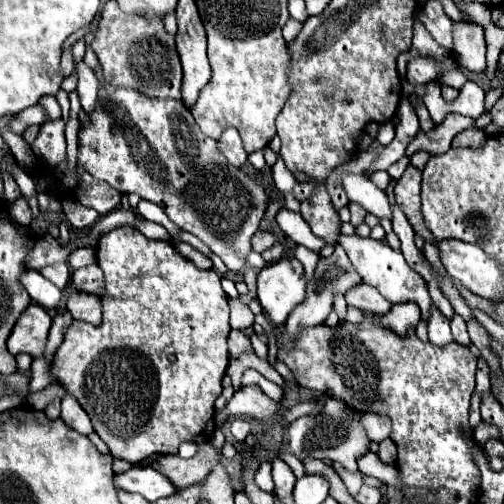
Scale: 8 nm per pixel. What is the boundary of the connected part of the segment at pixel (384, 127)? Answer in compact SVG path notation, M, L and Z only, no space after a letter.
M388 121L380 124L379 133L376 140L378 140L382 146L389 145L395 137L395 128L392 123L392 121Z

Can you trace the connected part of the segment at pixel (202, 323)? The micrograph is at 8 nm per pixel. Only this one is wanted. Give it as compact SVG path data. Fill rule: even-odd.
M128 225L102 235L96 255L106 279L106 295L102 297L104 319L98 327L86 321L74 321L68 327L64 343L54 353L52 375L90 415L94 431L114 457L140 463L150 455L178 453L184 441L210 441L216 429L214 401L222 393L222 377L230 359L226 351L226 335L230 333L228 295L220 285L220 275L214 269L198 269L172 243L148 239ZM136 329L146 329L138 341Z

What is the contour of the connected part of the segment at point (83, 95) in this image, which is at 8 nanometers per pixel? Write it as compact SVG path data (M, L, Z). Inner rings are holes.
M78 63L78 85L76 85L76 93L80 99L80 105L86 113L96 111L98 107L98 79L94 75L94 71L90 71L86 67L86 63Z

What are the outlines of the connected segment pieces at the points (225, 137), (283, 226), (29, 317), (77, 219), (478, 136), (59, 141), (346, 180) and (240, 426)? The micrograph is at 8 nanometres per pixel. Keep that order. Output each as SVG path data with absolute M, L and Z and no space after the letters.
M226 129L220 139L218 139L218 149L220 153L234 165L234 167L240 167L242 163L246 163L246 151L242 147L242 141L240 141L240 135L238 131L234 129Z
M280 209L278 215L276 215L276 223L280 227L280 231L290 239L294 241L296 245L304 245L312 251L320 251L326 243L318 237L314 237L314 233L310 231L308 223L302 219L302 215L294 213L294 211L288 211L288 209Z
M32 303L16 321L8 337L8 351L12 355L18 353L28 353L30 357L42 355L48 341L50 325L52 325L50 313L44 307Z
M62 199L62 207L64 207L64 217L76 229L90 229L100 217L98 211L82 207L82 203L78 203L76 199Z
M468 127L464 131L460 131L454 139L452 139L452 149L462 149L462 147L468 147L468 149L478 149L486 143L486 133L482 129L474 129L474 127Z
M46 121L40 125L40 133L32 145L34 153L48 167L56 167L66 159L66 139L64 139L64 121Z
M344 175L342 185L350 201L360 203L368 213L380 219L392 219L392 209L386 193L378 189L366 175Z
M236 417L236 419L230 421L230 431L232 431L234 439L240 441L240 443L242 443L244 437L250 433L250 429L252 429L252 423L250 423L248 419L240 419L240 417Z

